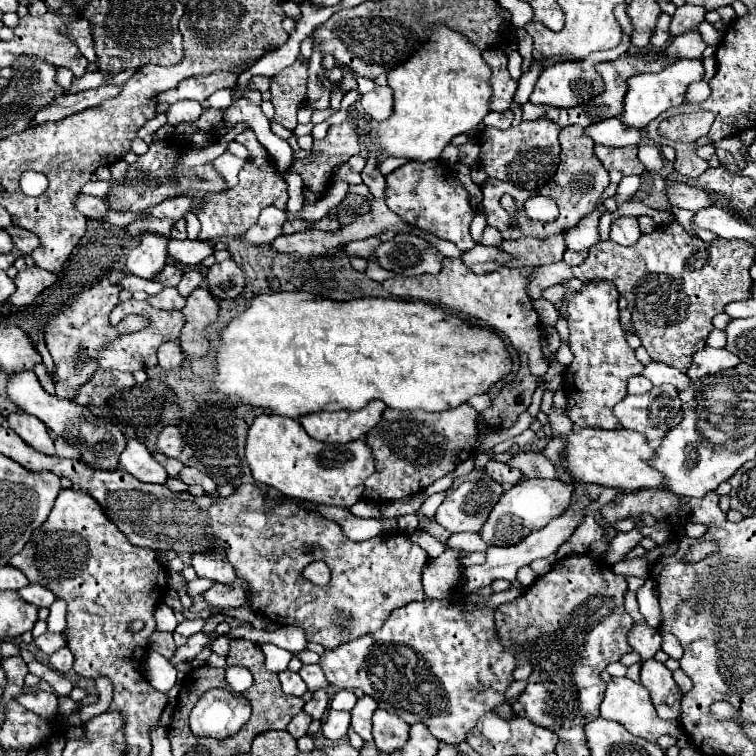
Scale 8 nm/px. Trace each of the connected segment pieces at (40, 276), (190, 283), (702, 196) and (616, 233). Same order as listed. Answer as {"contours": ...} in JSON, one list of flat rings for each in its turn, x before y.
{"contours":[[[34,265,34,267,26,267,24,271,18,271,14,283,16,283,16,291,12,293,8,303,14,307,28,307,36,301,36,297,44,289,54,285,54,273]],[[190,269,190,271,182,277,182,281,180,281,180,285,178,285,178,291,180,291,182,297,188,297,196,287,202,287,202,285,204,285,202,273,196,271,196,269]],[[678,183,678,185,666,187,666,189,668,189,668,195,670,195,670,205,672,207,684,207,684,209,690,209,690,211,696,213,696,211,706,209,706,207,716,203,716,199,700,187]],[[616,217,612,221,610,239,616,241,618,245,634,245,640,235,642,233,640,233,638,221,634,217]]]}

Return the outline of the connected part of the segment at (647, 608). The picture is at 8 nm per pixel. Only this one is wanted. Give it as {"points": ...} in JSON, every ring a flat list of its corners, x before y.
{"points":[[646,581,644,587,638,591,638,603,640,603,640,613,644,615,646,623,654,629,660,627,662,621,662,613,660,613,660,605,658,605,658,595,656,595,656,587,654,581]]}

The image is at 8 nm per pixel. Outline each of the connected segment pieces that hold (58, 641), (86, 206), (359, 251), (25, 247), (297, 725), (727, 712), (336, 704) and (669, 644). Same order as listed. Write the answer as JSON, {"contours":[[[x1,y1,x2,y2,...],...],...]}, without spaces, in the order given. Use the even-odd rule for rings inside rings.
{"contours":[[[44,633,44,635,40,635,40,637,36,637,34,639,34,645,40,649,40,651,44,651,46,655,50,655,50,653,56,653,58,649,62,649,66,643,64,643,66,639,64,639,64,633]],[[82,195,78,197,78,201,74,203,76,209,84,215,84,217,92,217,92,219,100,219,110,207,106,203,106,199,100,197,92,197,92,195]],[[368,237,368,239,362,239,362,241,348,243,348,245,346,245,346,253,374,261,374,259,372,259,372,251,374,251,374,247,378,247,378,245,380,245,380,239,378,239,378,237]],[[12,225,12,227,10,227,10,229,6,229,6,231,10,233,10,237,12,237,14,245,20,249,20,253,22,253,22,255,30,255,30,253,40,245,38,237,36,237,34,233,30,233,30,231,22,229,22,227]],[[302,711,302,713,298,713,298,715,290,721,288,733,290,733,292,737,300,739,300,737,308,735,308,725,310,725,310,723,312,723,312,717,308,717,308,715]],[[718,701,710,707,710,713,714,713,714,717,718,717,718,721,726,721,726,719,734,717,734,705,730,705,728,701]],[[338,691,332,701,330,701,330,709,340,709,340,711,352,711,356,703,356,697,352,691]],[[660,631,660,635,662,635,662,651,668,653,672,659,680,659,682,657,680,641,668,633,662,633,662,631]]]}

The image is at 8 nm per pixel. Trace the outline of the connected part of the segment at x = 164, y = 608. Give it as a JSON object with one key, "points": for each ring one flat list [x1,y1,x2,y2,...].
{"points":[[158,603,158,609,154,611,154,617,156,617,156,629,158,631,170,631,170,633,174,633,174,627,178,625,178,621,176,621,174,611,168,605]]}

